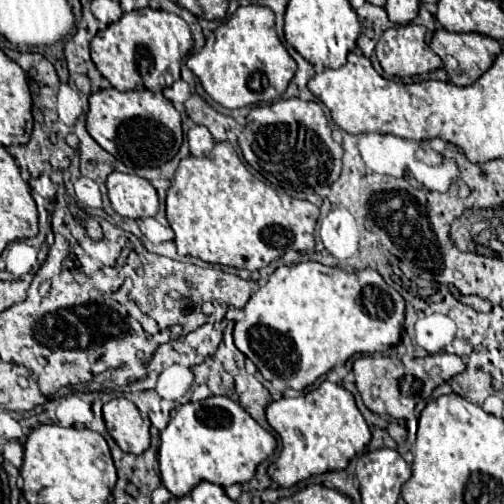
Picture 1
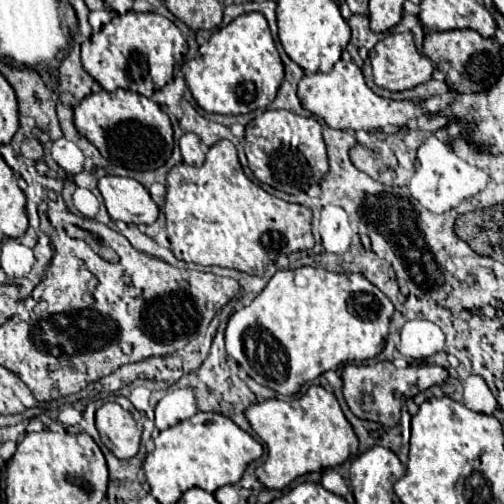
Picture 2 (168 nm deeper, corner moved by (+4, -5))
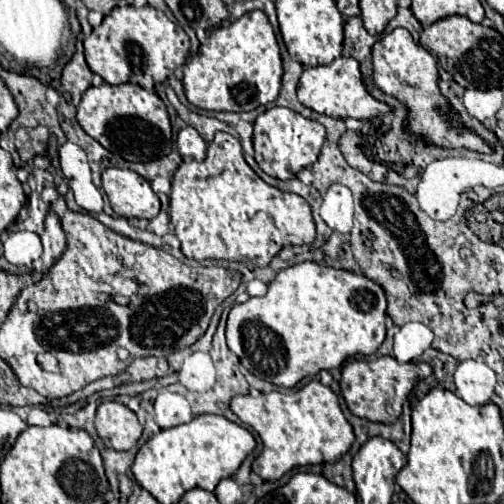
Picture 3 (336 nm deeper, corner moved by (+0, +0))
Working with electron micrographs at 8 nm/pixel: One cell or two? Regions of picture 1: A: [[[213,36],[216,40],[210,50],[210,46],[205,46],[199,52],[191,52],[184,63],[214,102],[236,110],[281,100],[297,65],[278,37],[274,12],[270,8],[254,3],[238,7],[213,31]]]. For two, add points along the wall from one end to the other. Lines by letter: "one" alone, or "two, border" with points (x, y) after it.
A: one

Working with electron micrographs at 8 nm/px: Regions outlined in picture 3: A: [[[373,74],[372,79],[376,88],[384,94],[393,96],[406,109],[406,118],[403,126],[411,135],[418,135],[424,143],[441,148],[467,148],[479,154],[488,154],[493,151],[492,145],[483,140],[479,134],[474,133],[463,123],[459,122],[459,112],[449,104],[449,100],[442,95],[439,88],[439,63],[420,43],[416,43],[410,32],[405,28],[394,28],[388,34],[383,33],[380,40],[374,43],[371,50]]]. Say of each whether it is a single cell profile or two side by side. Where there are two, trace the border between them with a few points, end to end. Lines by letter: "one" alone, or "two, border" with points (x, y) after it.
A: one

